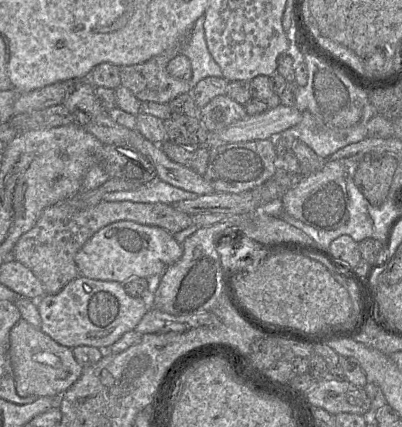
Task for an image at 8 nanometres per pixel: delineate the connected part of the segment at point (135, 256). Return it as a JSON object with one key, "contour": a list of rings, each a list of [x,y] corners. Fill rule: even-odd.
{"contour":[[[121,220],[98,230],[75,255],[80,275],[97,280],[123,283],[130,278],[160,278],[183,254],[182,244],[167,230]]]}

